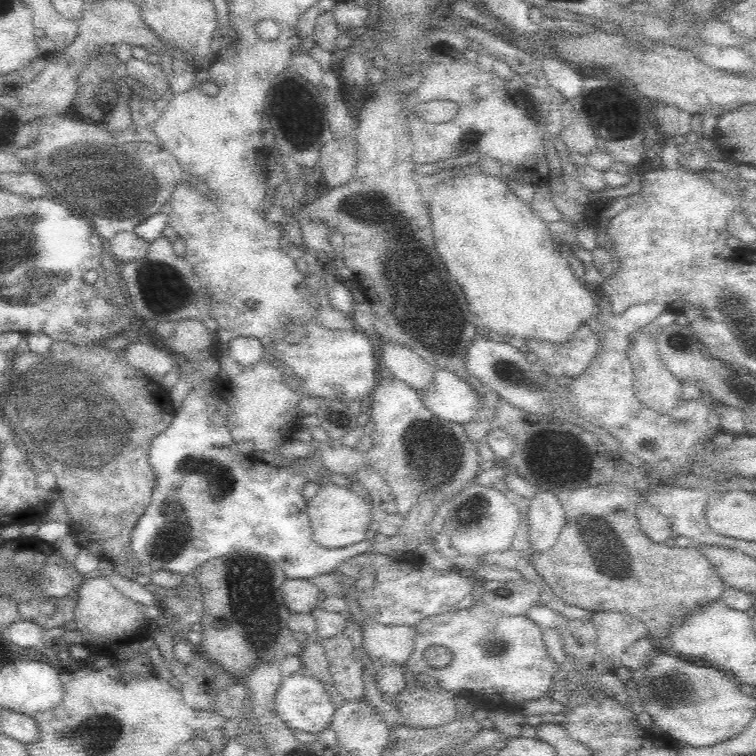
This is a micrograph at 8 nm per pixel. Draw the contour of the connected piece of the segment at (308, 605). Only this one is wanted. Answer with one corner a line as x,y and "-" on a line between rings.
286,578
282,588
282,598
284,602
288,604
290,612
306,612
308,614
317,608
318,604
318,588
314,586
312,580
292,580
292,578

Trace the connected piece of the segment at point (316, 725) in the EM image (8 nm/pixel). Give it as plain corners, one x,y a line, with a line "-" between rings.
298,670
285,676
275,692
275,711
278,719
292,731
302,731
317,735
331,726
333,715
340,704
334,703
322,679
318,680

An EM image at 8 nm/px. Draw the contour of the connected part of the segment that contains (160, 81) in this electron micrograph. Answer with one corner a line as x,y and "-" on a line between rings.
132,57
126,62
126,77
129,81
138,80
146,87
147,100
157,100
168,95
169,76
164,73
160,64

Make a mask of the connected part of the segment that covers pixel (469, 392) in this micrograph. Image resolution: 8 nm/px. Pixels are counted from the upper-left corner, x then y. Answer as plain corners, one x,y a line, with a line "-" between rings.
435,369
432,382
419,391
420,401
438,418
458,424
481,418
483,397
476,395
474,389
452,371

